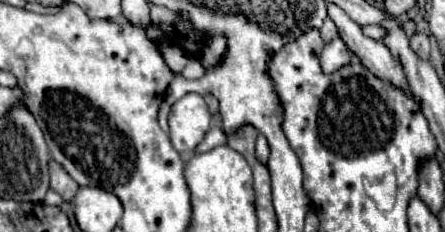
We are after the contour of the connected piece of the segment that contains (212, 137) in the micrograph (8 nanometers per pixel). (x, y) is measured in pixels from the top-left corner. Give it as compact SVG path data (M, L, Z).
M211 127L205 135L205 139L197 145L197 153L205 153L207 149L213 149L217 145L223 145L225 143L225 135L223 135L223 129L221 127Z

